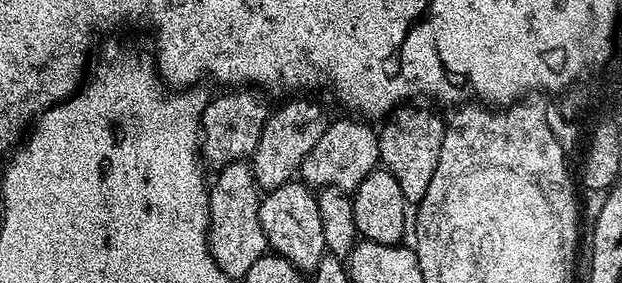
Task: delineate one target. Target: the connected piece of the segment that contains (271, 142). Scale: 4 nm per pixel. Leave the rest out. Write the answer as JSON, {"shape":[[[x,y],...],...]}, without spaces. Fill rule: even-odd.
{"shape":[[[294,98],[291,104],[283,108],[275,107],[266,120],[260,134],[260,146],[256,146],[252,157],[254,177],[259,189],[269,190],[276,186],[284,186],[299,175],[304,158],[308,158],[308,150],[320,142],[320,134],[324,134],[328,116],[314,100]]]}

